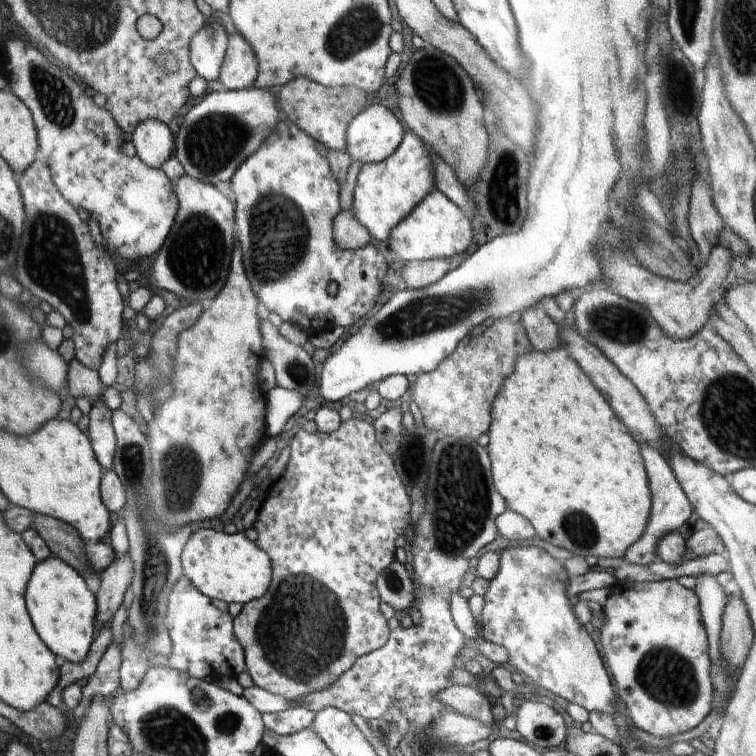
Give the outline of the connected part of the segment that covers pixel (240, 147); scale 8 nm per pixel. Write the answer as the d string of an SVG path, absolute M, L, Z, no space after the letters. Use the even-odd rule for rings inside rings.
M247 88L235 91L214 91L198 104L186 109L174 148L175 157L190 178L216 186L226 198L235 200L231 178L244 160L254 154L283 116L276 104L275 91Z

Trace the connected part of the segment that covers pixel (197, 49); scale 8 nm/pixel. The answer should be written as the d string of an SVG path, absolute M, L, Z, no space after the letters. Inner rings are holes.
M215 15L192 36L189 59L195 71L206 82L218 80L226 54L228 33L220 18Z

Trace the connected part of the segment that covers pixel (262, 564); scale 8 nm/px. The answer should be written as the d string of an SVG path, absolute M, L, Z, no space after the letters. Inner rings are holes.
M201 528L190 536L180 558L184 576L198 592L228 604L238 602L245 605L252 600L258 600L266 594L272 582L270 557L244 533L226 534L224 531Z

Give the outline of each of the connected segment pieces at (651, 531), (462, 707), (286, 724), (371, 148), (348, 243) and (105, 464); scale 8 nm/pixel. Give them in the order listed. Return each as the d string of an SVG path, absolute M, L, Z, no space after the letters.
M639 444L639 448L648 473L648 486L650 486L652 493L652 508L650 508L650 520L646 524L646 530L632 546L628 547L623 558L630 564L650 564L658 559L656 548L658 548L658 542L662 540L662 536L672 532L672 530L679 529L688 521L692 521L695 518L695 513L688 497L678 484L672 468L666 462L666 458L656 448L652 448L650 444Z
M450 685L438 694L438 700L456 714L476 718L480 724L489 721L488 702L486 696L472 686Z
M306 707L287 708L279 713L261 714L264 726L272 734L290 735L312 726L316 712Z
M373 101L350 120L346 130L346 144L348 144L346 152L351 162L358 161L362 164L384 162L400 146L406 129L404 122L396 117L396 112Z
M352 209L346 212L340 211L334 218L333 233L336 244L342 250L352 250L352 252L368 246L371 237L368 230L356 220Z
M98 398L94 406L91 406L89 429L86 432L103 472L114 468L115 432L111 423L112 412L113 410L102 402L102 398Z

